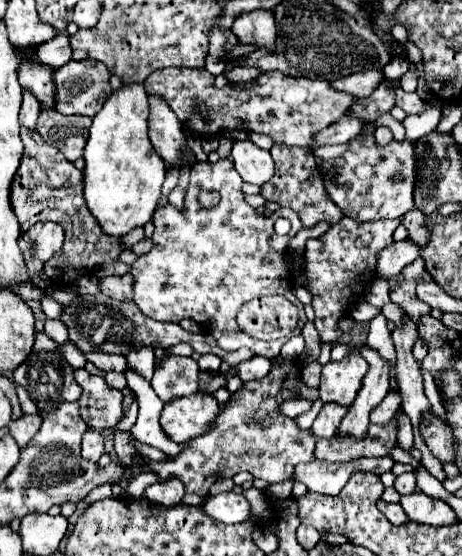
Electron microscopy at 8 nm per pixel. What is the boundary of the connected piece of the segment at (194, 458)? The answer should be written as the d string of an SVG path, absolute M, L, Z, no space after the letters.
M303 336L289 338L281 350L285 366L277 366L277 360L273 360L273 370L265 378L245 382L243 390L235 392L223 406L213 428L207 434L191 440L189 448L179 456L171 456L167 462L149 460L147 464L135 464L129 466L127 472L131 472L131 476L137 476L141 470L149 470L159 478L179 478L185 484L187 492L195 492L199 496L205 496L217 478L233 478L241 470L251 472L255 478L267 482L291 480L295 466L299 462L311 462L315 450L315 438L311 432L297 428L293 418L279 414L279 404L291 400L295 392L305 400L317 400L317 390L307 388L301 382L299 370L295 368L297 356L303 352L303 348Z

